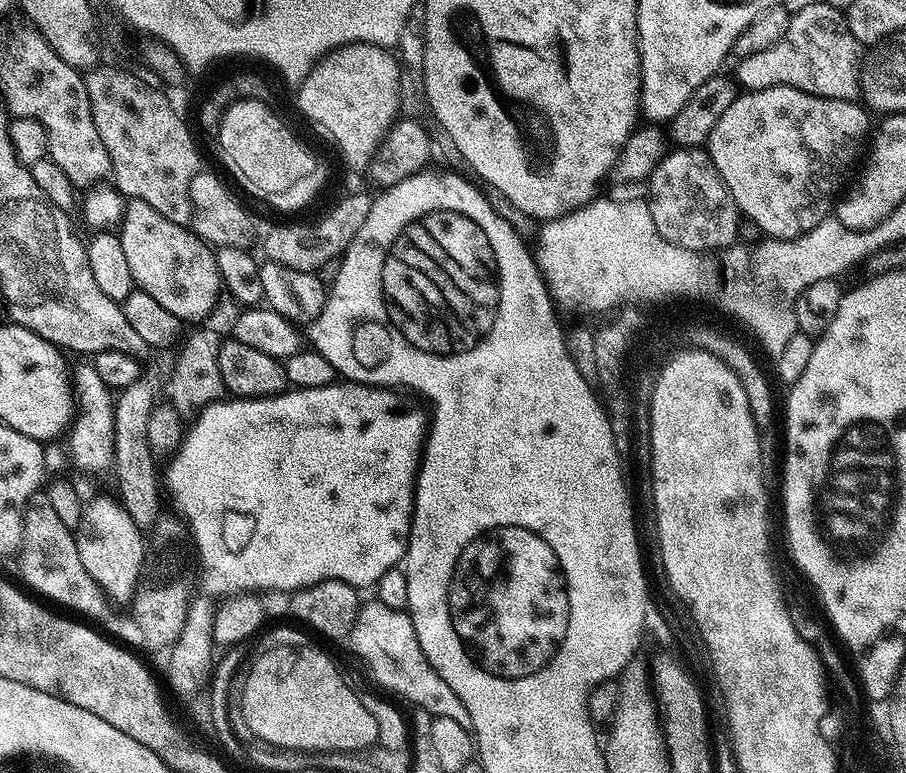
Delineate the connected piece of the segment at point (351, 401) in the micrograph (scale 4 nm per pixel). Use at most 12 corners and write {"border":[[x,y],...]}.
{"border":[[388,386],[225,398],[166,492],[205,593],[375,586],[430,416]]}

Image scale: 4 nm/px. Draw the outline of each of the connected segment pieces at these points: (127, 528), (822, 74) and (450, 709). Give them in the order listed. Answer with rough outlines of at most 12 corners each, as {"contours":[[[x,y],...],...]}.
{"contours":[[[96,494],[74,529],[78,558],[109,601],[131,601],[146,536]],[[827,2],[735,65],[749,92],[856,100],[862,48]],[[361,603],[350,645],[385,693],[471,729],[407,611]]]}

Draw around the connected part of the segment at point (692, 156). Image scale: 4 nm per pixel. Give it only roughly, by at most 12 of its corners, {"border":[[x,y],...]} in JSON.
{"border":[[707,149],[667,151],[648,209],[671,244],[735,243],[740,211]]}

